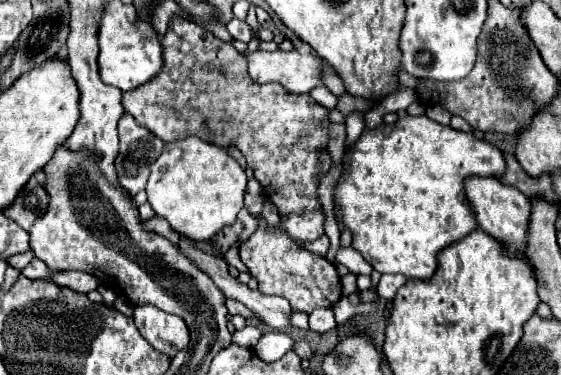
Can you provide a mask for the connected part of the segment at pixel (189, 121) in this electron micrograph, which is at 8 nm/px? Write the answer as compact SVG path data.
M174 16L168 24L168 32L160 40L164 48L164 68L156 80L148 84L124 92L122 104L128 114L136 118L138 124L146 126L152 134L162 138L164 142L182 140L188 136L200 136L212 144L222 148L234 144L242 150L248 166L254 170L254 178L264 186L264 192L272 204L278 206L282 226L276 224L278 230L286 230L292 240L304 246L310 252L326 254L330 240L324 234L324 214L318 204L318 152L328 144L328 118L326 108L316 104L308 94L290 94L284 86L270 82L270 84L256 84L248 74L248 62L244 54L240 54L232 44L218 40L212 32L204 26L198 26L182 16Z

